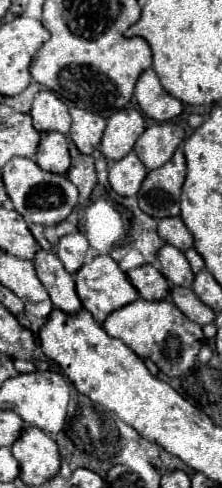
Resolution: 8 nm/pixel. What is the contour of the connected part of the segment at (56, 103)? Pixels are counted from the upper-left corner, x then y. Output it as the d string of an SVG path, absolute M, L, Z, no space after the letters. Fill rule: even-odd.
M49 89L39 91L31 103L31 121L37 131L61 131L67 133L71 127L71 117L67 107Z

